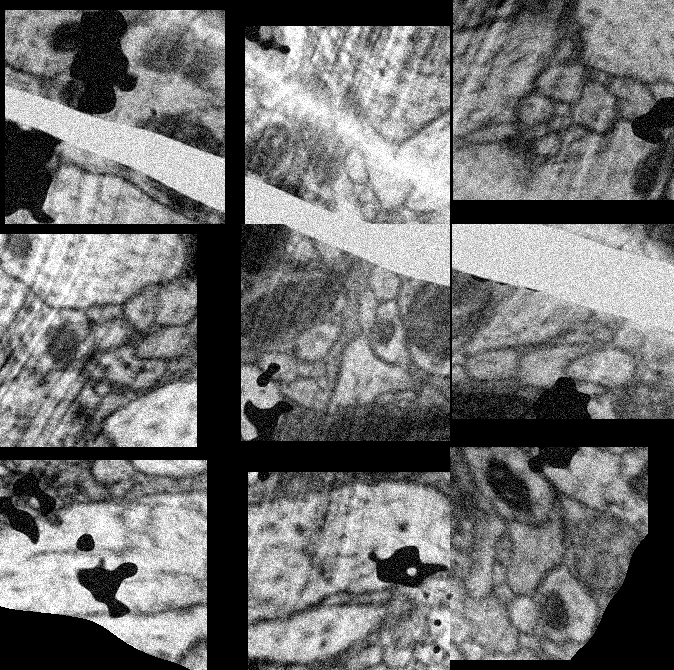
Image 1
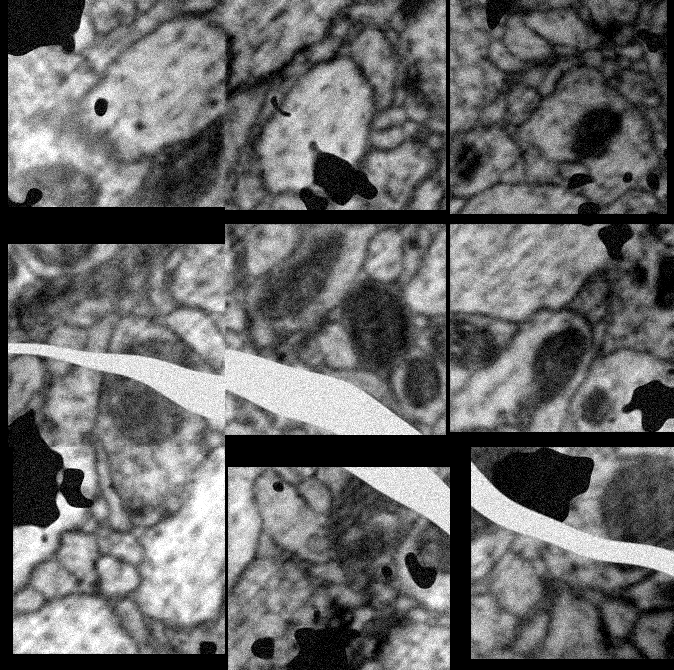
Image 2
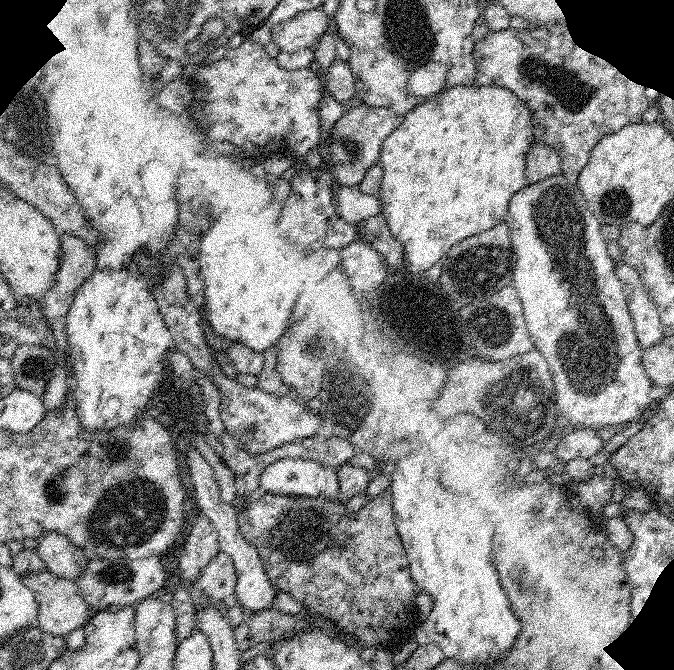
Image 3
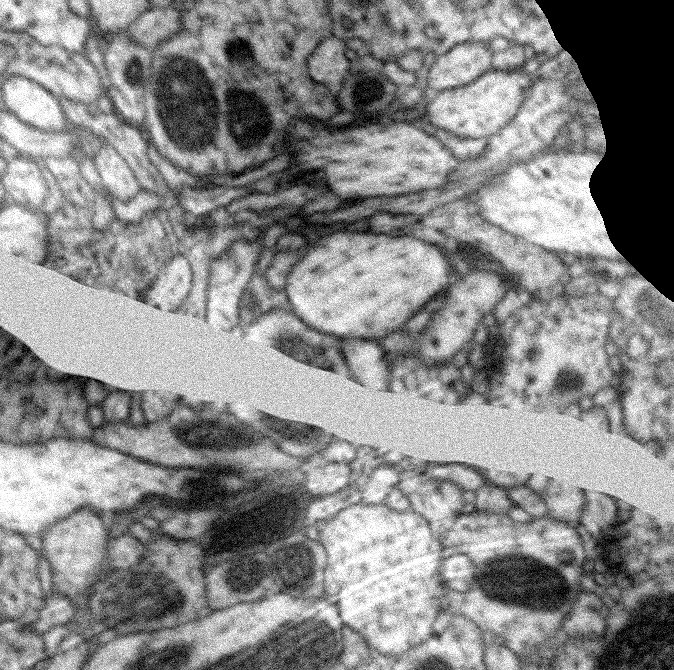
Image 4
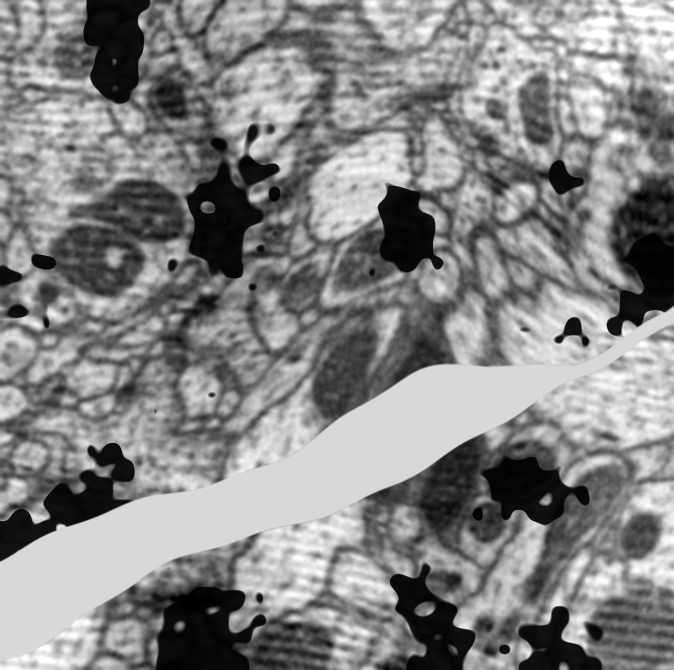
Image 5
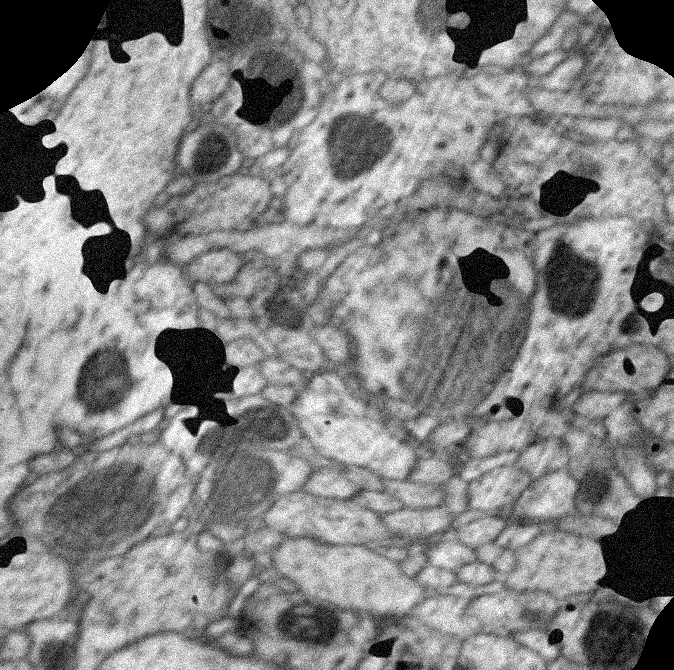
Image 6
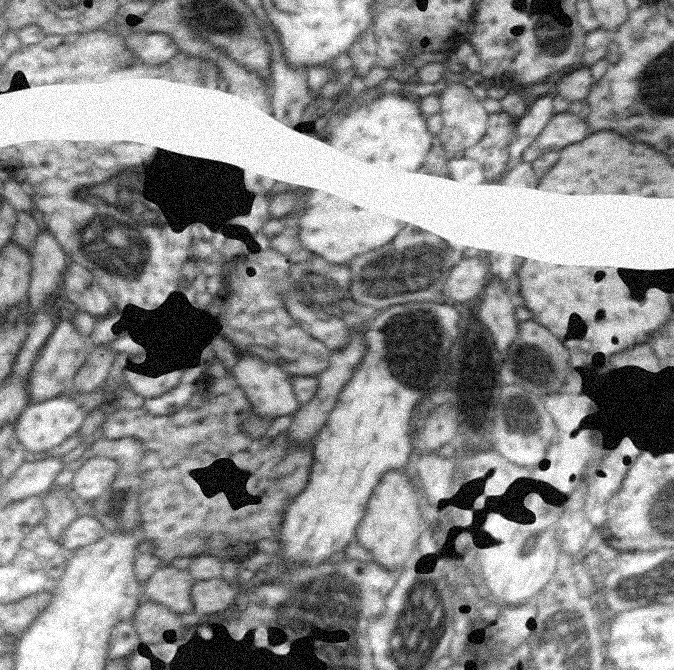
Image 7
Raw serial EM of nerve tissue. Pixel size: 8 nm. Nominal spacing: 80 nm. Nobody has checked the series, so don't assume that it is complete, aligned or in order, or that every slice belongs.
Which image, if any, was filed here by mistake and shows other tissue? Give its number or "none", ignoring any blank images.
6

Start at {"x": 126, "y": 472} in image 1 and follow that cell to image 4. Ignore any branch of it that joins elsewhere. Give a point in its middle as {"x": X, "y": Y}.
{"x": 470, "y": 298}

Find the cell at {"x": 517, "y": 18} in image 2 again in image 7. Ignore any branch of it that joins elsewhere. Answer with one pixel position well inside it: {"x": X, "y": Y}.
{"x": 607, "y": 0}

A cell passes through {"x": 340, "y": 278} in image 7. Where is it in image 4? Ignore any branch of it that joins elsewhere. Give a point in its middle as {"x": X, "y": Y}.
{"x": 259, "y": 297}

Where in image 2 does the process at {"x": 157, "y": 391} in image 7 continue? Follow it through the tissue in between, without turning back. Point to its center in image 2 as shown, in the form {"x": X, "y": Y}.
{"x": 66, "y": 342}

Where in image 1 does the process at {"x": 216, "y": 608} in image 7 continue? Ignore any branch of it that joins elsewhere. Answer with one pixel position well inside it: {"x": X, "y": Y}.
{"x": 563, "y": 81}

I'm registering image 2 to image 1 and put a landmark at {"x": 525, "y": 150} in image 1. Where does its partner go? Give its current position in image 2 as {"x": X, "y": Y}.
{"x": 119, "y": 497}

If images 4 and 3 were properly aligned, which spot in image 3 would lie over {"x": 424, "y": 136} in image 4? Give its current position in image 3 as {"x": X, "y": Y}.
{"x": 76, "y": 294}

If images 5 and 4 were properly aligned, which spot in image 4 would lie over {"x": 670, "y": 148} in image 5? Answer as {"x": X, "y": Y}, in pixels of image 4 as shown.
{"x": 595, "y": 580}

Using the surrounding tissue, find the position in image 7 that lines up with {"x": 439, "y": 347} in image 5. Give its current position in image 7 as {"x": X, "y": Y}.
{"x": 481, "y": 325}

